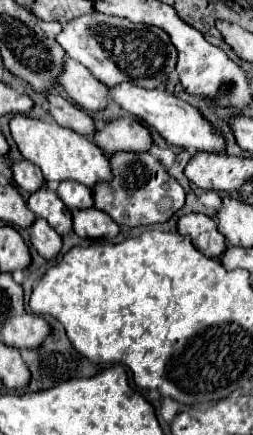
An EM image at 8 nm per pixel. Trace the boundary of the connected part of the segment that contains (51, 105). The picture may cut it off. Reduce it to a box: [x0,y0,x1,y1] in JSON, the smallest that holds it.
[48,93,94,137]

